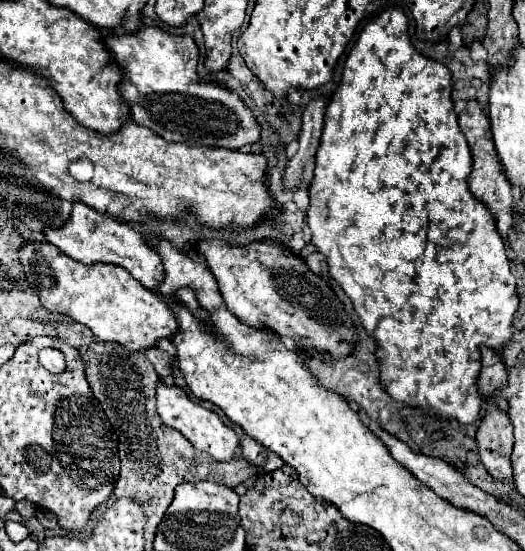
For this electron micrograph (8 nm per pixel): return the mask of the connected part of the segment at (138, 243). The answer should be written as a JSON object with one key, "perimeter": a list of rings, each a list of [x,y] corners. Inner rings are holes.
{"perimeter":[[[83,203],[73,205],[71,219],[61,229],[45,229],[45,239],[83,265],[93,265],[93,263],[119,265],[127,269],[141,285],[145,285],[153,293],[159,291],[159,283],[165,277],[159,253],[151,249],[151,243],[141,233],[127,227],[125,223],[119,223],[107,215],[97,213],[95,209]]]}

